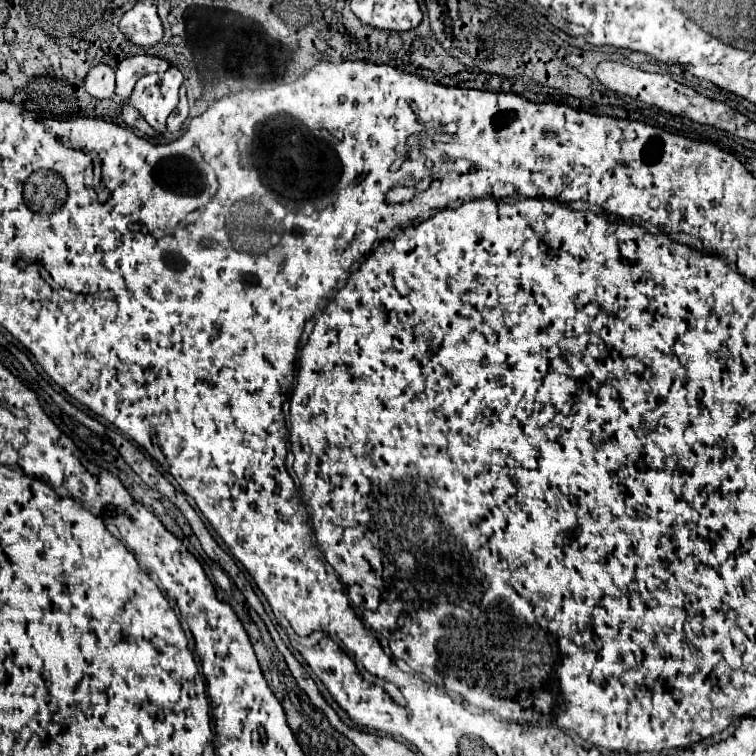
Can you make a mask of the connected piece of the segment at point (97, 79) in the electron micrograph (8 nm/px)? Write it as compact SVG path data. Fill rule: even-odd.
M108 65L94 67L84 81L86 91L96 99L108 99L114 95L114 71Z

